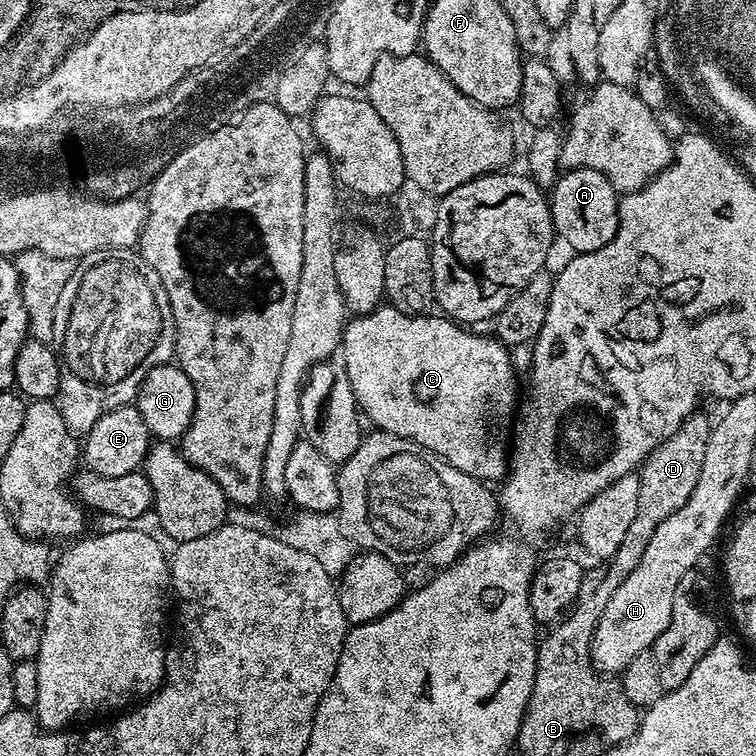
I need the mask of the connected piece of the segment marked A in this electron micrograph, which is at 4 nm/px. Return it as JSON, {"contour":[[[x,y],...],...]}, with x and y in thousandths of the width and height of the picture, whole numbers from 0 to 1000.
{"contour":[[[754,222],[728,250],[730,300],[758,329],[758,335],[784,333],[812,315],[820,303],[820,265],[812,246],[791,225]]]}

